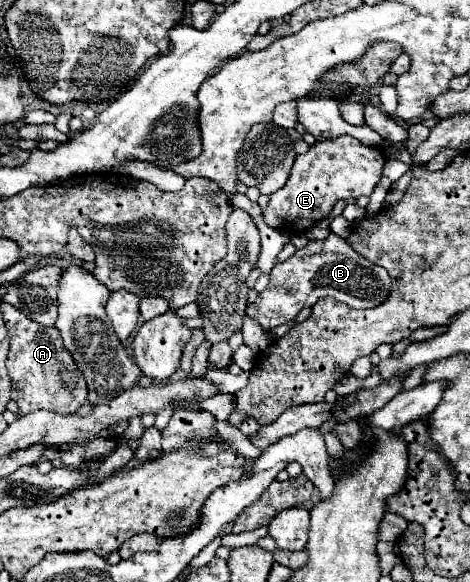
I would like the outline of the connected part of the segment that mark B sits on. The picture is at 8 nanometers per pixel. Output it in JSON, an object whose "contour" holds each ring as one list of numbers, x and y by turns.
{"contour":[[331,232,325,240,309,240,309,244,299,248,289,260,275,264,269,276,269,288,265,288,257,300,247,306,247,316,259,322,265,332,271,332,281,324,293,322,303,308,313,306,321,298,331,296,351,308,363,308,363,302,371,302,367,308,373,308,377,302,385,302,389,292,389,272,353,252,345,238]]}

